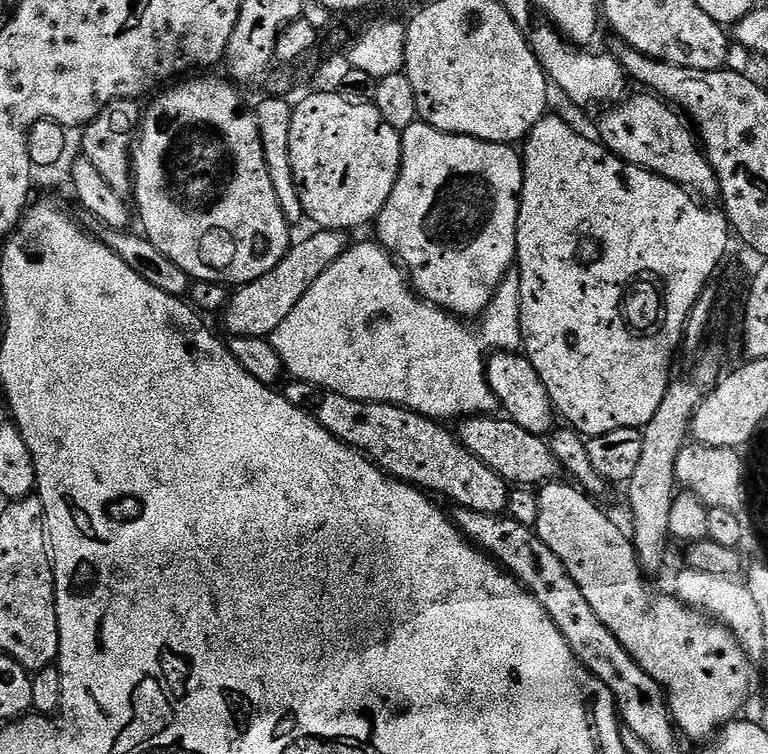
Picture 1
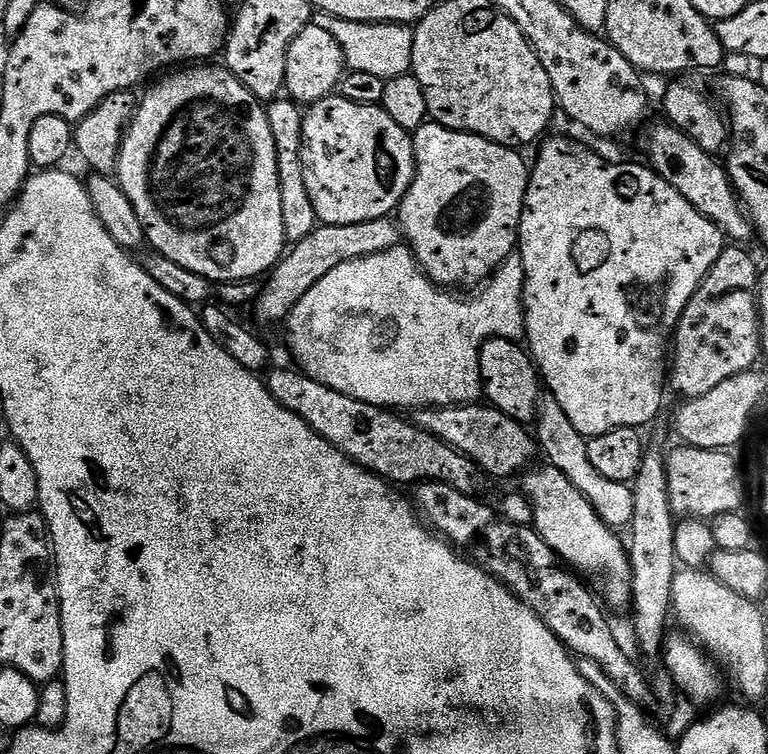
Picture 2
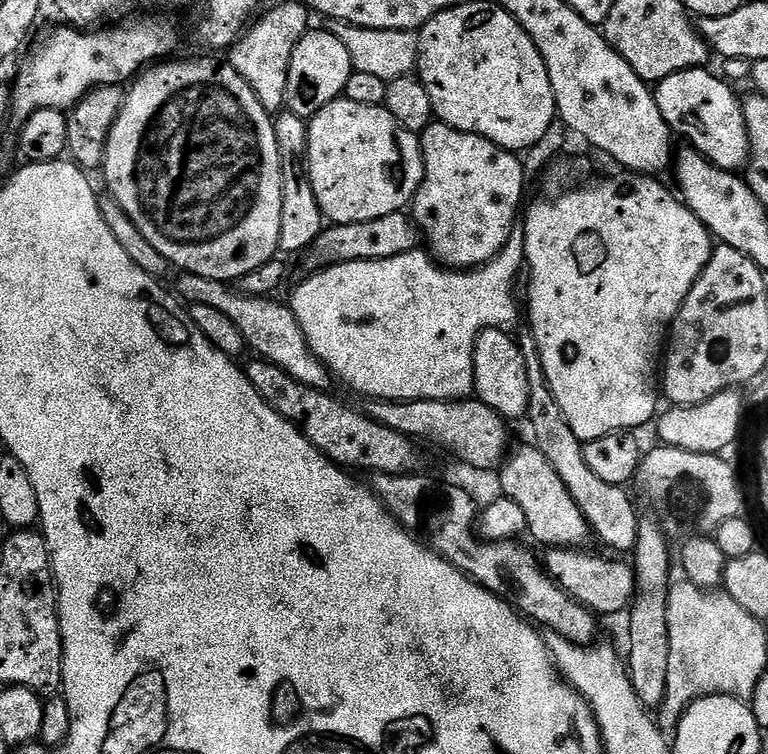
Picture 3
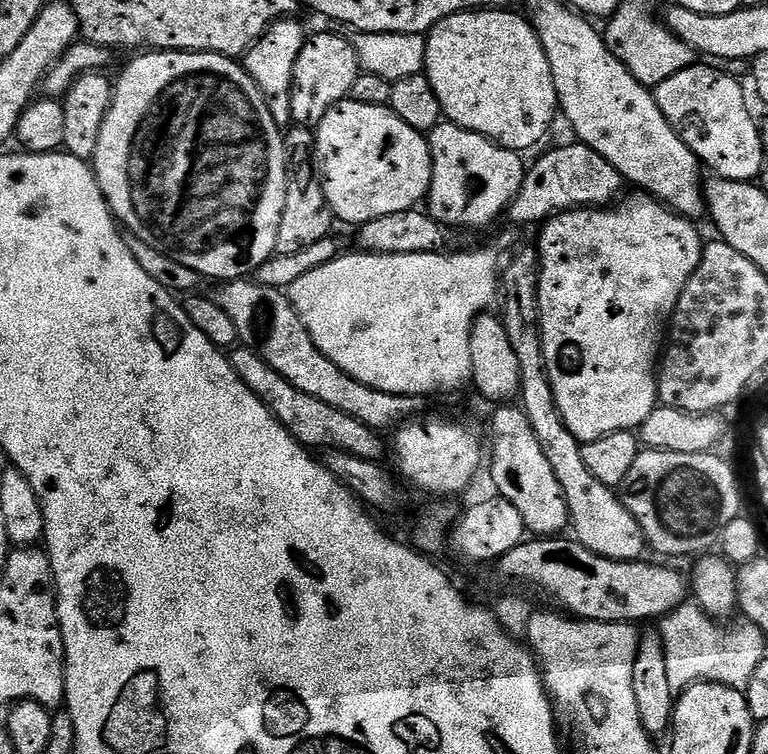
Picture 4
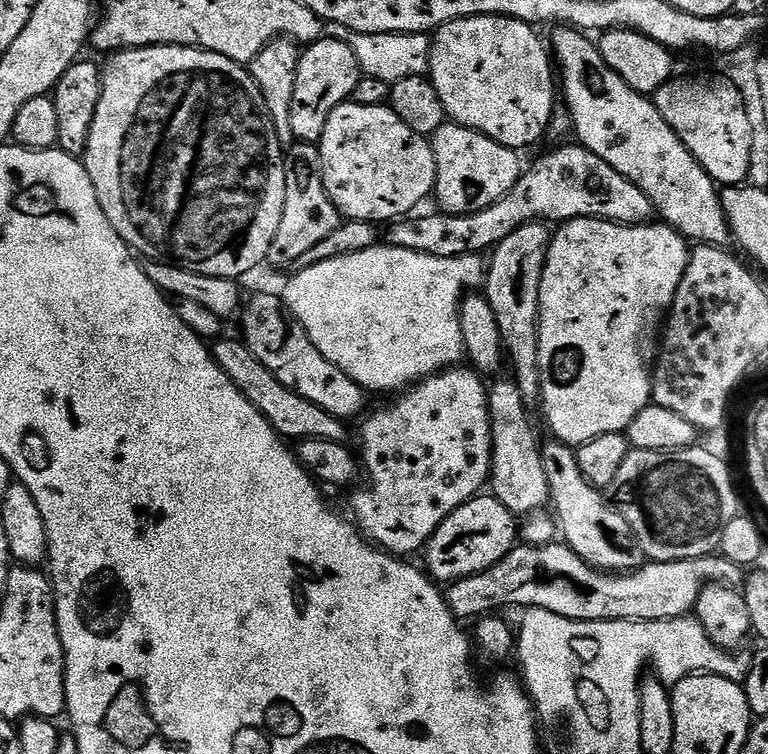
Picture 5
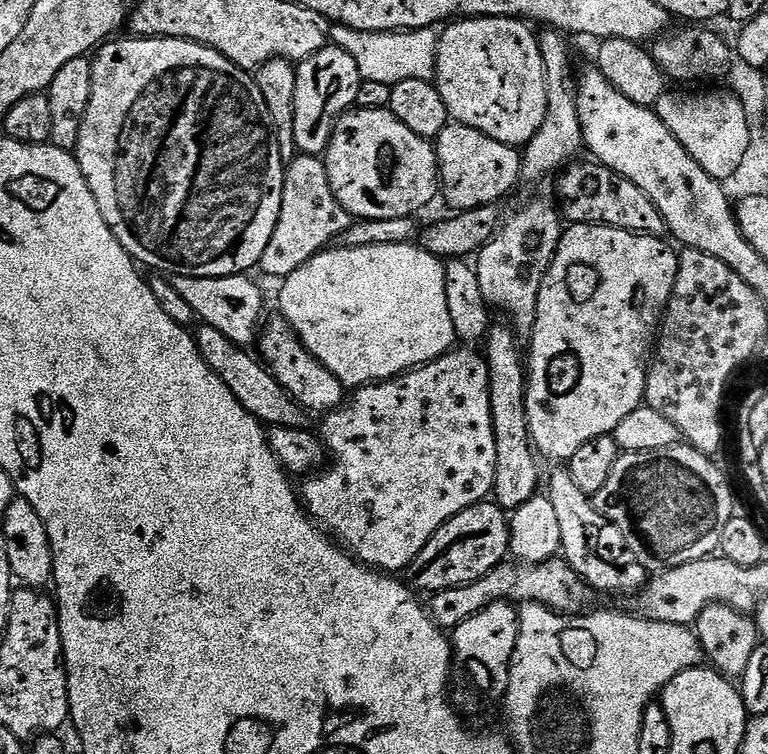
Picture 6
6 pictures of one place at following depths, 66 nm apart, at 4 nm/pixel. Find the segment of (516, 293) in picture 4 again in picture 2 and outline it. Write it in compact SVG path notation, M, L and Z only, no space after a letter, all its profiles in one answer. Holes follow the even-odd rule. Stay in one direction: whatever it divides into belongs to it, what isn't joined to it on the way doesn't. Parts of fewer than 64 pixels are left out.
M541 391L536 403L536 418L534 421L534 439L538 445L542 456L545 456L547 463L551 467L562 470L574 486L594 506L598 518L613 530L627 529L634 518L634 494L628 484L622 482L610 482L610 478L605 478L598 474L598 470L590 463L590 450L588 440L578 430L574 430L574 422L566 418L566 410L562 410L562 405L558 403L558 398L550 391Z

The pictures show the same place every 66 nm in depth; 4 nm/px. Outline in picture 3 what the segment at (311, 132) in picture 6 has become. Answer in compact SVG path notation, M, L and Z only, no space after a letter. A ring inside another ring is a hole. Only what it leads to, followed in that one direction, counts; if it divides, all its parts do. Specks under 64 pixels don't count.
M310 30L298 42L294 50L294 58L290 58L290 74L286 78L286 108L287 111L305 118L311 118L330 102L341 99L344 95L346 82L350 82L353 74L350 53L346 46L334 38L326 30Z

